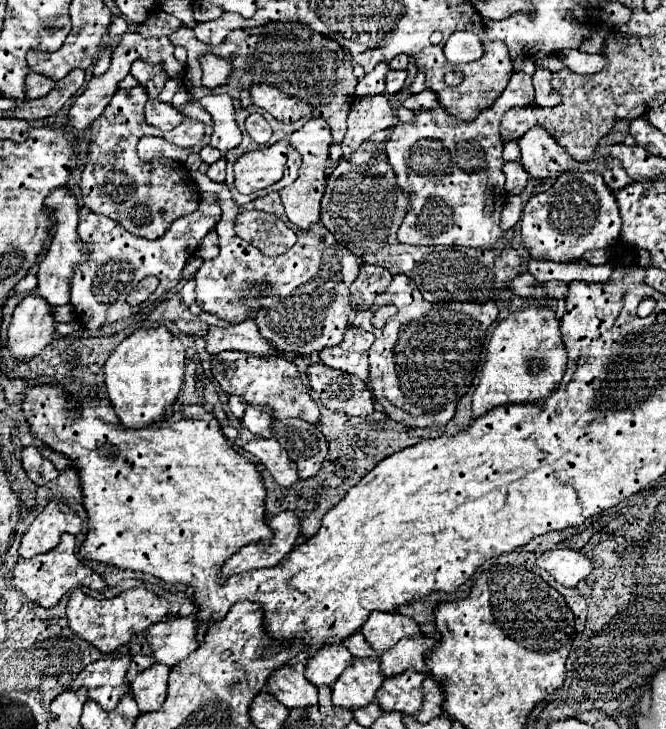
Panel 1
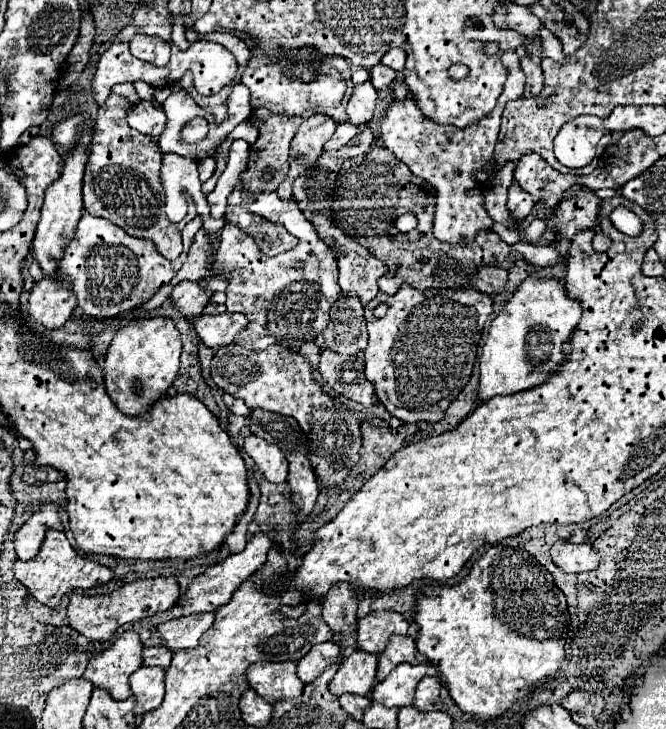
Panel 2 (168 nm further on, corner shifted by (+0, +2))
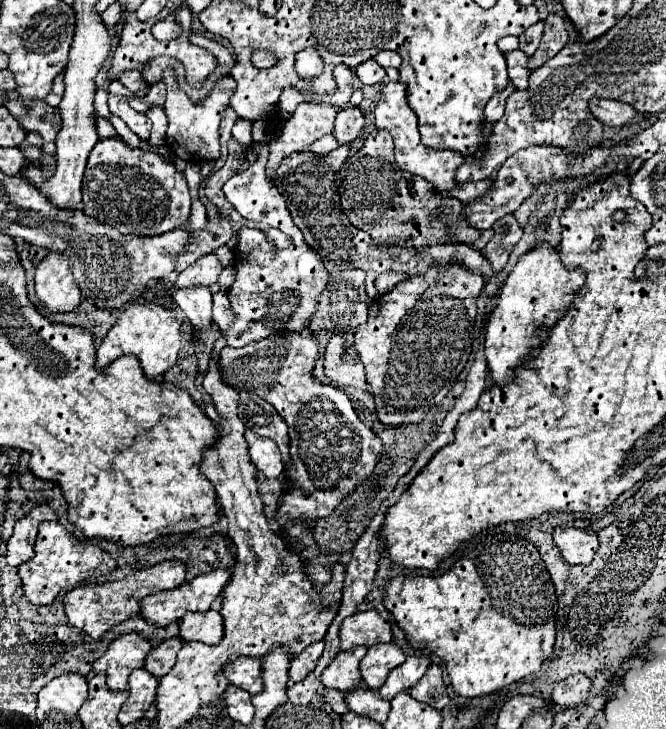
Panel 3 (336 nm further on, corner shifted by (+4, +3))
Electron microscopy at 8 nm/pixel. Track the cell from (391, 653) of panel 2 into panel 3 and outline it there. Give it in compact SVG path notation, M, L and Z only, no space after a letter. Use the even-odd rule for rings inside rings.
M394 641L372 645L368 649L366 657L360 661L360 673L362 673L364 683L370 689L378 689L386 681L390 669L404 663L404 659L406 659L406 655L404 655L402 647L396 645Z

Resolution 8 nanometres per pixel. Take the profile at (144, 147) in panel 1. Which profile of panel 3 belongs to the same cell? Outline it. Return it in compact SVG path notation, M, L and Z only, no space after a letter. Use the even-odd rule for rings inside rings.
M166 69L163 72L163 82L168 87L168 99L164 103L164 111L168 117L168 131L166 131L166 145L174 151L176 157L190 161L190 159L206 159L206 161L214 161L220 157L220 141L218 141L218 127L222 117L226 115L228 107L230 107L230 97L236 89L236 81L228 75L222 77L220 83L216 83L216 87L210 91L210 95L200 103L192 103L188 99L188 95L184 91L178 89L176 81L174 81L174 71Z

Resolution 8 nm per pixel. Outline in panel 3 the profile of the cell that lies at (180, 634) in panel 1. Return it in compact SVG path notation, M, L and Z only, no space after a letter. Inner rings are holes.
M214 609L206 613L186 613L178 625L178 635L182 641L200 641L206 645L214 645L224 635L222 617Z

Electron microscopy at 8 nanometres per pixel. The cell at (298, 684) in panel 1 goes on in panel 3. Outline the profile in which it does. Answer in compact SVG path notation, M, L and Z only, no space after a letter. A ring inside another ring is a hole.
M238 657L224 667L224 675L230 679L232 685L248 691L250 695L256 695L264 689L262 659L258 657Z

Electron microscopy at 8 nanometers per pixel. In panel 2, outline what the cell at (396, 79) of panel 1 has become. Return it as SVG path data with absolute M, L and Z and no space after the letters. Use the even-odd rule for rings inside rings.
M376 64L370 68L370 82L376 90L388 86L390 82L394 82L394 78L396 78L396 72L384 64Z

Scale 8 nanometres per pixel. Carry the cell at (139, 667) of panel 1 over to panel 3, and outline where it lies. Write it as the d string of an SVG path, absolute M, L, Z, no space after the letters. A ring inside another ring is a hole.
M172 637L166 639L162 643L158 643L156 647L150 649L148 657L146 657L146 669L154 675L154 677L162 677L164 673L168 673L168 669L176 663L176 655L182 647L182 639L180 637Z

